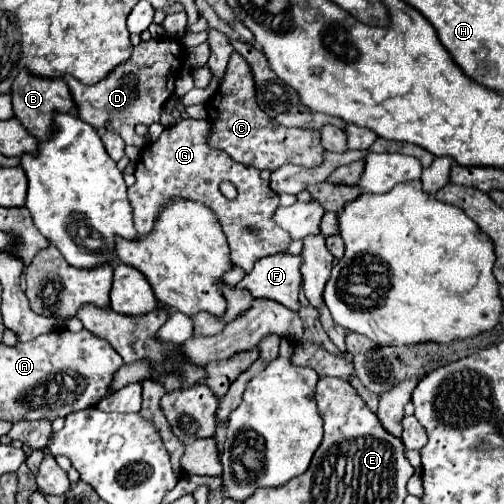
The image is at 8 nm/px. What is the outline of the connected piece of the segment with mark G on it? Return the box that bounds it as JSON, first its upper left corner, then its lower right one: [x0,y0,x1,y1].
[128,118,290,272]

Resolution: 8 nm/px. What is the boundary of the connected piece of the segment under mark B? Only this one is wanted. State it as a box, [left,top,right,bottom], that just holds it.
[12,68,74,140]

